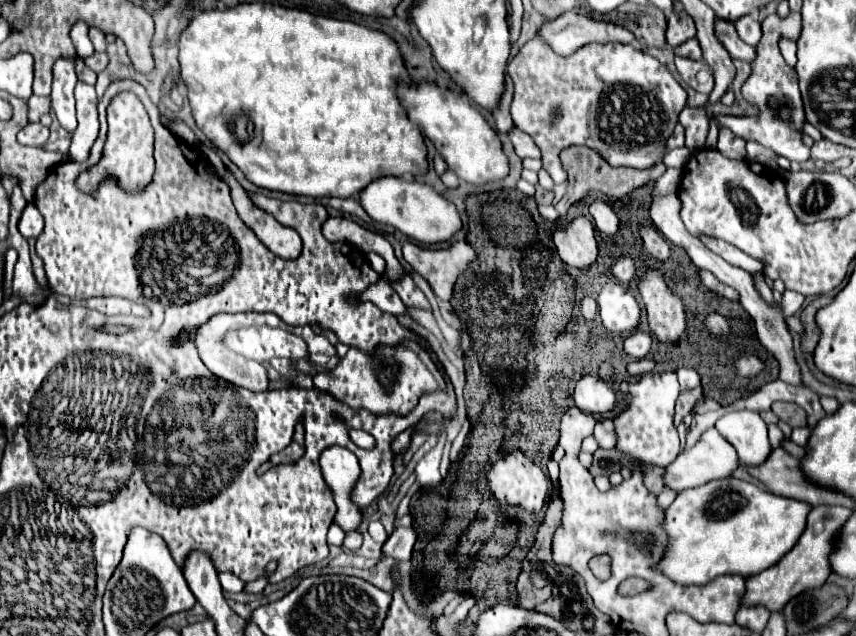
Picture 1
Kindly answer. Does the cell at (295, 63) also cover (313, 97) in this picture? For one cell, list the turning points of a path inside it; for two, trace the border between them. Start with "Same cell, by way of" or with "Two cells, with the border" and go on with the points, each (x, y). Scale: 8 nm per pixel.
Same cell, by way of (328, 91), (315, 99)

